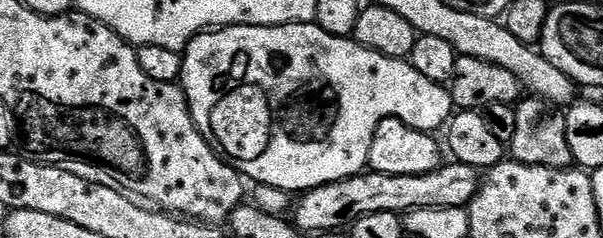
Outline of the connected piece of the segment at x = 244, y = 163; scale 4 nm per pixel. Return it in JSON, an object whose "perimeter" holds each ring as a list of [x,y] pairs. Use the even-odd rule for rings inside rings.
{"perimeter":[[[317,22],[313,24],[281,24],[275,28],[237,24],[231,28],[201,32],[184,49],[180,87],[186,93],[186,101],[199,134],[208,141],[211,150],[216,155],[234,167],[247,181],[254,180],[255,185],[276,186],[291,194],[310,192],[313,188],[347,180],[350,176],[357,176],[367,171],[372,150],[372,138],[376,134],[376,126],[380,126],[382,120],[396,118],[416,130],[434,134],[437,133],[437,128],[442,130],[447,127],[450,117],[456,111],[449,87],[424,78],[406,60],[388,58],[376,50],[368,50],[355,42],[353,38],[328,34]]]}

